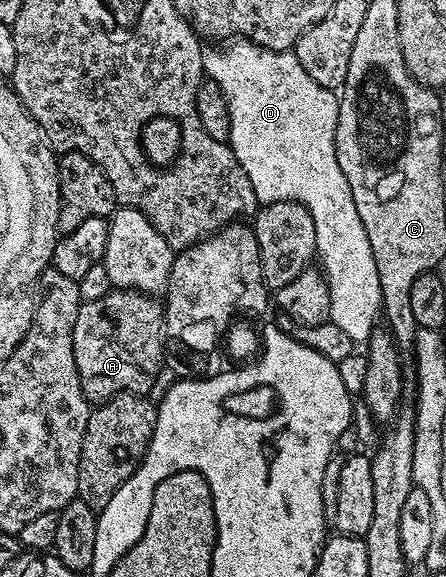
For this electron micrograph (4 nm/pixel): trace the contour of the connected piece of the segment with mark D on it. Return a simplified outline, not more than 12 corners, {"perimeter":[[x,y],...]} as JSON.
{"perimeter":[[206,49],[258,203],[301,203],[330,321],[368,341],[371,244],[338,95],[294,51]]}

